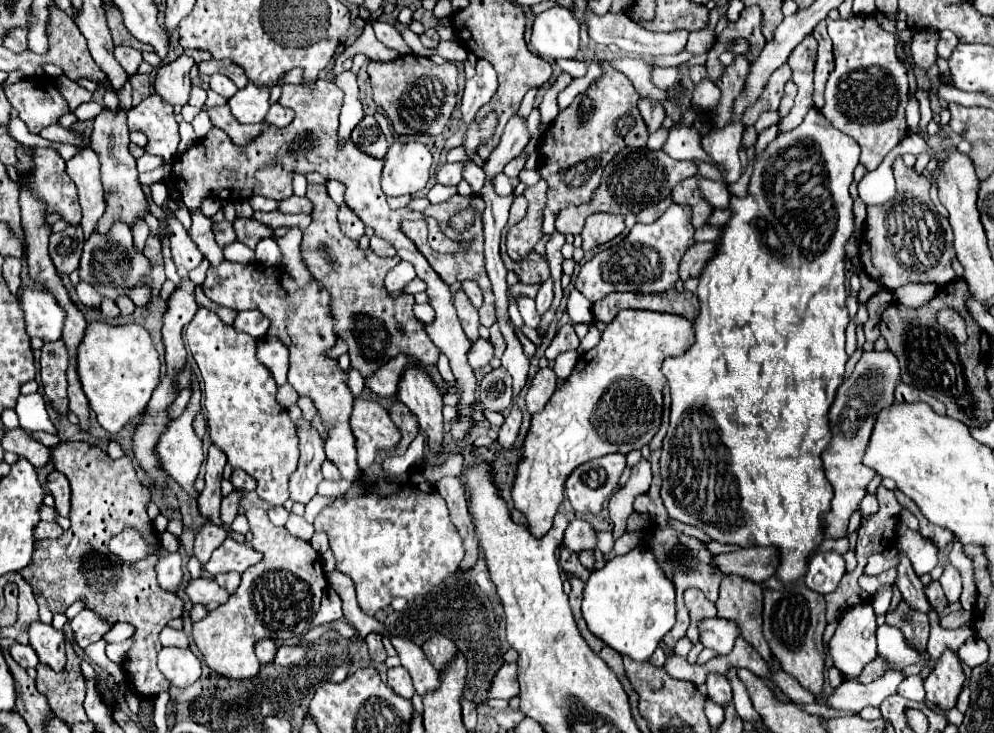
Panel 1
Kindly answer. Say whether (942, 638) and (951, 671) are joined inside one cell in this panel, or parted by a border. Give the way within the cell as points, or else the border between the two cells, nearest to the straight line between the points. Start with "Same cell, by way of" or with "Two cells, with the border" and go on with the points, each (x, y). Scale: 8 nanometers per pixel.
Two cells, with the border (924, 682), (934, 669), (934, 666), (936, 666), (936, 662), (940, 659), (942, 652), (952, 651), (957, 654)

